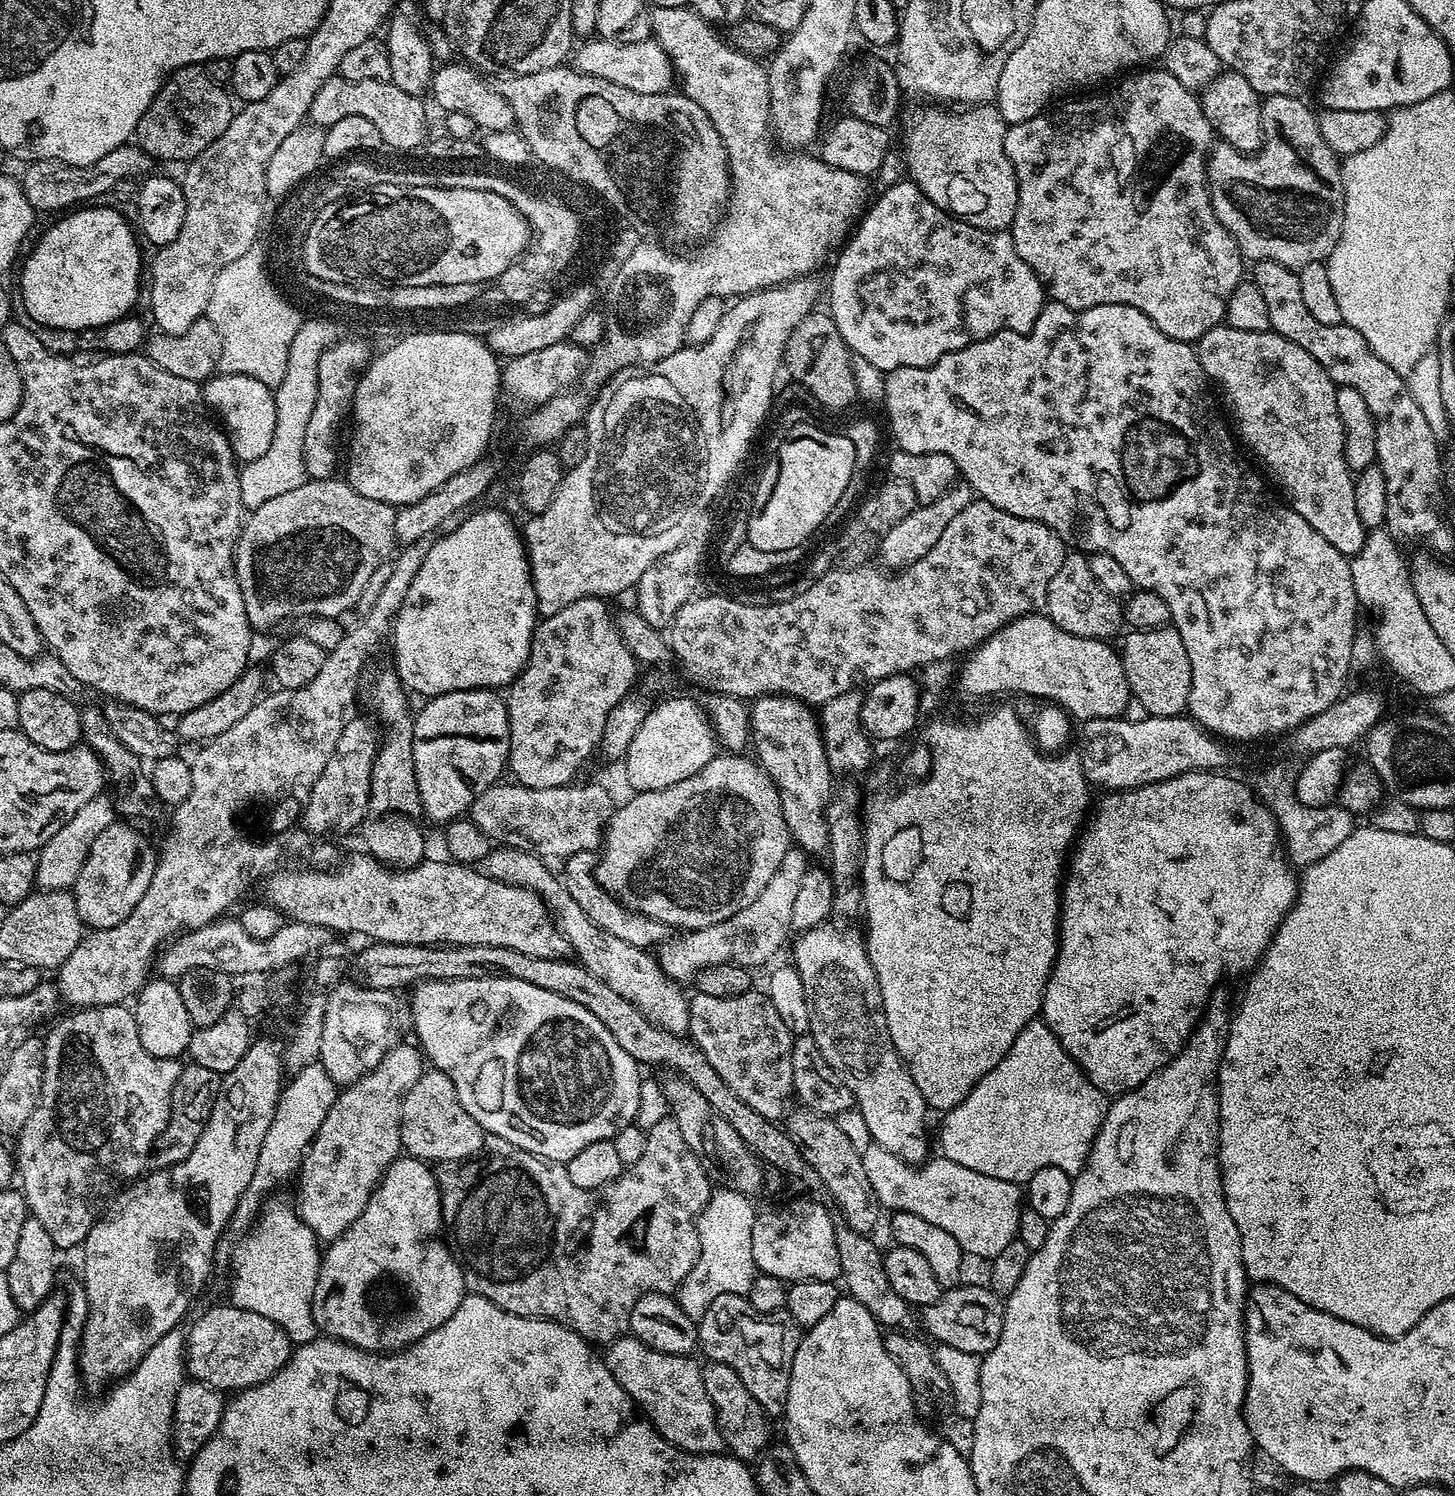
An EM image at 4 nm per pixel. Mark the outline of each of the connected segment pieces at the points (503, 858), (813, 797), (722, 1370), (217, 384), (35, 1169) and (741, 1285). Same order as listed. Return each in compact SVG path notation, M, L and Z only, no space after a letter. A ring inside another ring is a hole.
M496 846L488 853L486 872L504 884L539 893L553 921L558 922L559 931L563 932L568 940L575 959L583 964L586 970L590 970L594 978L606 982L610 990L622 994L622 998L633 1004L651 1024L665 1028L675 1036L683 1037L688 1031L689 1006L689 997L684 996L684 988L666 975L652 952L650 954L644 948L634 946L630 942L622 942L622 938L614 938L614 934L590 922L590 918L582 914L582 906L578 906L578 902L570 898L563 879L557 873L555 876L547 866L549 865L543 859L533 853Z
M757 696L750 704L750 744L753 749L756 747L757 754L755 753L755 755L758 757L760 767L776 783L791 843L805 854L827 853L828 836L825 808L834 791L834 784L832 784L834 773L826 762L824 739L820 733L817 713L801 700L795 700L793 696Z
M708 1362L703 1365L702 1371L706 1394L714 1406L716 1425L724 1439L725 1449L737 1460L755 1461L774 1440L772 1428L768 1425L769 1417L763 1406L754 1402L750 1390L746 1390L746 1386L742 1386L742 1378L738 1378L738 1374L734 1374L734 1370L730 1370L730 1366Z
M217 374L203 385L204 401L214 413L225 432L237 461L259 460L270 448L275 426L275 398L273 389L242 374Z
M101 1004L89 1006L83 1010L73 1011L73 1016L65 1018L61 1024L52 1028L52 1033L44 1040L44 1077L42 1078L42 1090L38 1102L34 1106L34 1112L26 1122L26 1126L18 1134L20 1140L14 1144L14 1164L18 1169L18 1184L24 1193L24 1200L28 1204L30 1216L46 1228L50 1238L53 1239L57 1249L64 1248L79 1249L84 1239L90 1234L94 1222L100 1219L102 1209L115 1197L121 1188L129 1182L145 1175L150 1164L152 1145L162 1134L166 1122L170 1118L170 1102L174 1082L178 1082L182 1064L176 1058L158 1058L142 1046L142 1038L138 1038L138 1026L136 1025L136 1014L131 1007L124 1004Z
M716 1190L709 1195L696 1229L700 1239L700 1253L694 1270L680 1283L678 1299L682 1310L692 1320L699 1321L706 1314L710 1302L722 1294L747 1297L750 1286L758 1274L754 1262L754 1233L757 1209L752 1209L753 1201L740 1192Z

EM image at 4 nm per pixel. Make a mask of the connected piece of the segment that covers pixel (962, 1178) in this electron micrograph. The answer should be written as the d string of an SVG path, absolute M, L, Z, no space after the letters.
M875 1142L861 1151L860 1157L862 1166L866 1169L866 1179L870 1181L870 1190L874 1190L881 1209L892 1214L909 1211L910 1214L924 1218L931 1225L940 1226L958 1242L962 1252L969 1257L981 1256L984 1262L991 1261L992 1257L1002 1254L1002 1250L1006 1250L1012 1240L1017 1239L1022 1211L1021 1185L1002 1182L1002 1178L990 1178L990 1174L978 1174L978 1170L969 1170L967 1166L958 1166L958 1162L943 1158L932 1158L923 1166L913 1166L890 1154L890 1150Z

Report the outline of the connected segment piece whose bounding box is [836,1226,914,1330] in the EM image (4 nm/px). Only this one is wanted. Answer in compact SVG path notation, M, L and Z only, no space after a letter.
M840 1226L836 1229L836 1245L838 1246L838 1258L840 1259L839 1279L841 1281L844 1280L844 1284L842 1283L843 1291L851 1299L857 1300L862 1306L866 1306L866 1310L870 1310L870 1314L875 1318L877 1324L883 1326L885 1329L910 1329L914 1309L912 1305L906 1303L902 1298L898 1298L898 1294L894 1294L894 1286L890 1286L890 1278L886 1278L881 1249L876 1249L876 1244L872 1241L872 1238L869 1238L863 1232L855 1232L849 1228Z

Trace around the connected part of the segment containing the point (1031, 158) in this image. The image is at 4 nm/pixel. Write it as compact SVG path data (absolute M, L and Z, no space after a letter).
M1152 66L1147 70L1133 71L1116 83L1101 96L1088 96L1085 100L1065 99L1061 108L1049 107L1026 122L1005 127L1004 150L1018 184L1016 213L1010 225L1014 250L1018 250L1022 262L1034 270L1044 285L1045 293L1055 303L1073 308L1075 312L1107 304L1134 306L1142 310L1146 318L1153 320L1162 334L1175 340L1195 342L1202 334L1206 334L1206 330L1216 328L1225 319L1224 311L1230 294L1246 276L1246 261L1240 254L1240 247L1236 245L1236 237L1229 234L1222 222L1218 222L1208 193L1208 154L1212 151L1214 133L1197 93L1182 86L1178 78L1165 72L1163 67Z

